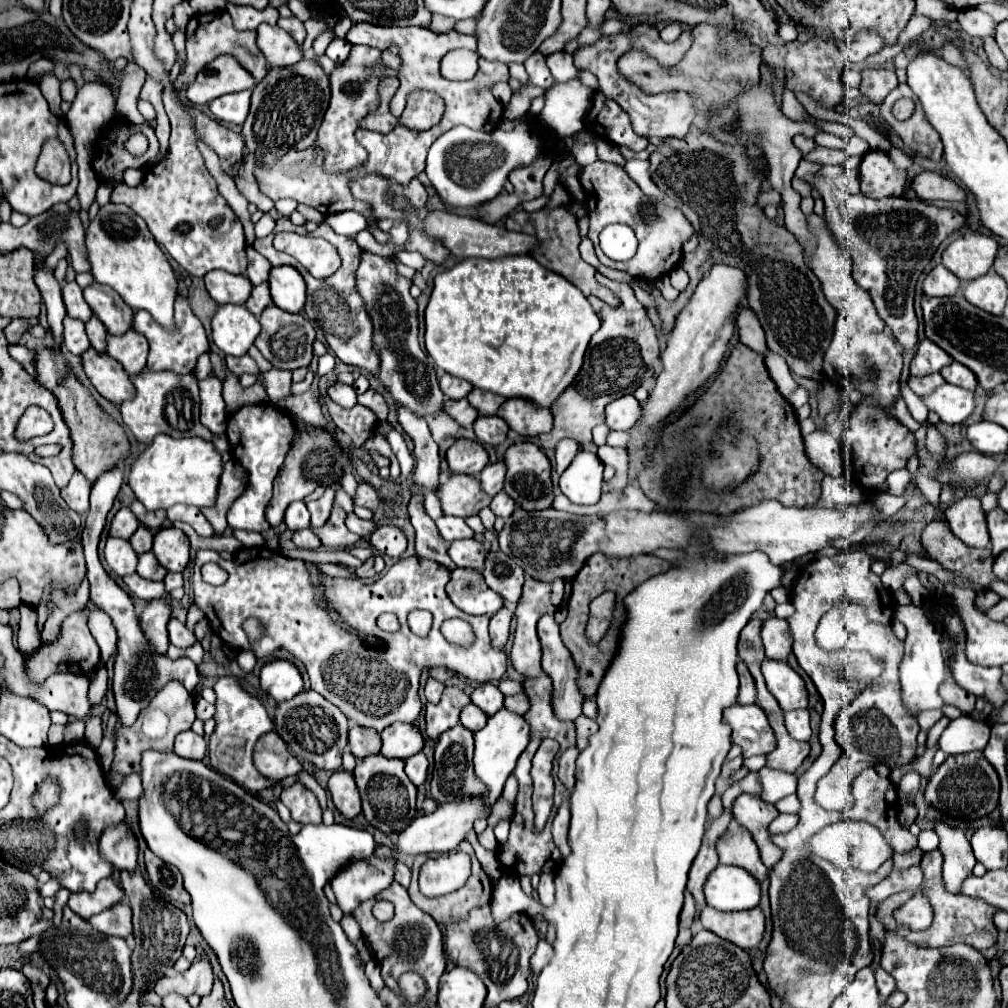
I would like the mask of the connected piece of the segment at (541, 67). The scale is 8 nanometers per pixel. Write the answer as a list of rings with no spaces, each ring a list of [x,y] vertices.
[[[534,53],[532,57],[528,57],[526,63],[524,63],[524,67],[526,67],[528,75],[530,75],[530,85],[540,85],[544,89],[548,89],[548,87],[554,85],[554,77],[550,75],[542,53]]]

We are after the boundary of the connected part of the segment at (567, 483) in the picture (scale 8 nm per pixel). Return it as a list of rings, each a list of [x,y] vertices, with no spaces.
[[[580,451],[570,467],[560,475],[560,491],[578,505],[594,505],[602,491],[602,461],[598,455]]]

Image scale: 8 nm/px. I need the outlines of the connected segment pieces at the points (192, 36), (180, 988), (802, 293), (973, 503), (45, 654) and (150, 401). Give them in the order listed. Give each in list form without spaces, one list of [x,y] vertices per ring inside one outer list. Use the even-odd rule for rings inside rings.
[[[226,11],[220,13],[206,13],[206,15],[194,15],[188,21],[186,27],[186,53],[188,53],[188,61],[186,61],[186,69],[184,73],[176,79],[174,87],[178,89],[186,89],[190,81],[194,81],[194,75],[198,73],[198,69],[210,61],[214,61],[220,55],[234,55],[240,65],[256,79],[262,81],[266,71],[266,61],[264,57],[260,57],[260,51],[256,47],[256,31],[236,31],[232,25],[232,19]]]
[[[200,959],[200,961],[194,961],[188,971],[158,981],[154,991],[160,997],[164,997],[166,993],[178,993],[182,997],[190,997],[192,993],[196,993],[204,997],[212,991],[212,981],[214,981],[214,975],[208,959]]]
[[[690,125],[686,137],[664,139],[648,159],[652,181],[674,203],[680,203],[674,207],[688,217],[700,241],[692,255],[682,261],[682,267],[690,275],[688,289],[672,303],[662,299],[658,289],[652,290],[652,297],[658,301],[662,331],[666,335],[670,333],[676,315],[686,307],[686,301],[712,265],[726,263],[746,273],[746,301],[764,327],[766,345],[786,359],[792,373],[820,381],[822,357],[834,335],[836,311],[826,301],[820,281],[808,267],[804,249],[796,237],[766,219],[762,209],[752,209],[756,197],[762,193],[764,181],[758,175],[754,177],[756,165],[742,151],[740,145],[720,143],[706,129]],[[762,245],[766,245],[766,253],[758,253]]]
[[[966,495],[958,499],[956,503],[944,509],[944,515],[954,535],[960,537],[966,545],[986,547],[990,543],[986,529],[986,513],[978,497]]]
[[[88,603],[82,611],[72,613],[64,623],[62,623],[62,631],[58,635],[58,639],[54,643],[42,645],[36,649],[36,653],[32,657],[26,659],[26,669],[30,675],[34,675],[36,679],[42,679],[42,675],[52,675],[56,671],[58,665],[68,665],[68,667],[76,667],[82,673],[90,673],[98,661],[100,661],[100,651],[98,651],[98,643],[92,637],[90,629],[88,629],[88,611],[94,609],[92,603]]]
[[[140,371],[134,377],[134,387],[136,387],[136,397],[130,401],[124,401],[120,405],[122,411],[122,419],[128,425],[128,429],[134,433],[134,437],[146,445],[152,443],[152,439],[158,433],[166,433],[174,439],[182,439],[182,437],[202,437],[202,439],[210,439],[216,449],[222,455],[222,461],[226,463],[232,453],[230,453],[230,443],[228,439],[216,437],[210,431],[202,431],[204,427],[200,425],[200,397],[198,397],[198,381],[194,375],[176,375],[172,371]]]

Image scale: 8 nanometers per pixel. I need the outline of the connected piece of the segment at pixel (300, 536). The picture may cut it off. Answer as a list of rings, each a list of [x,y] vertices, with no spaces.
[[[310,529],[294,531],[292,541],[296,543],[296,547],[302,547],[302,549],[318,549],[320,547],[320,539]]]

